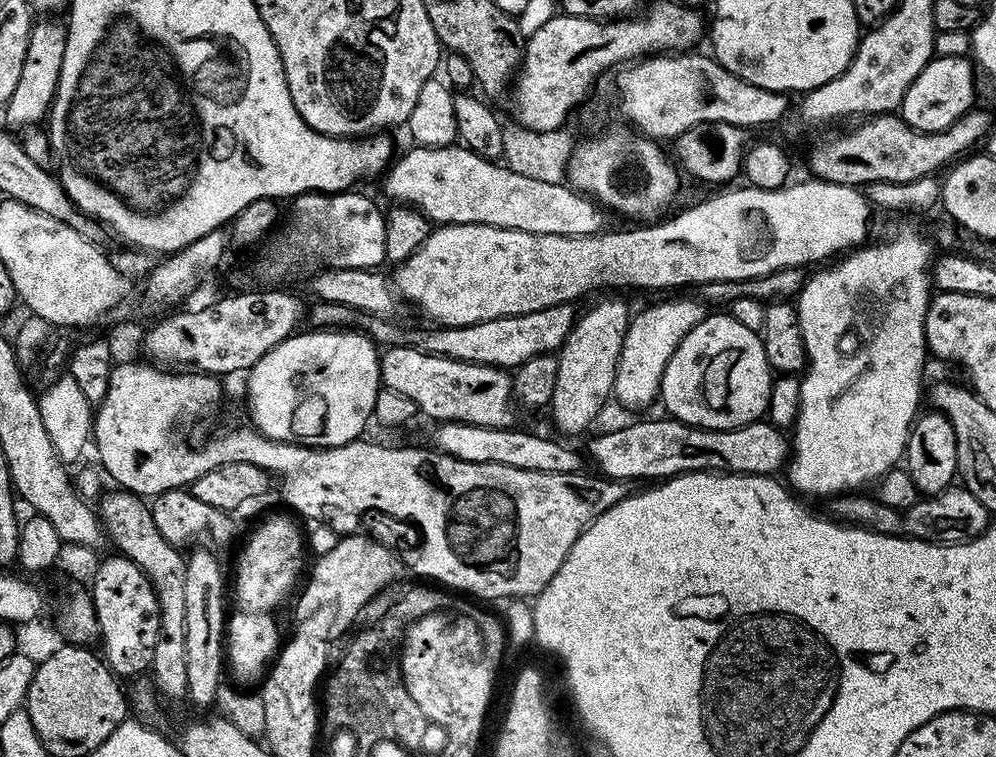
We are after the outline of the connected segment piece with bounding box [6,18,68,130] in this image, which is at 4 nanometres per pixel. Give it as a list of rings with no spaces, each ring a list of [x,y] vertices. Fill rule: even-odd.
[[[56,18],[41,20],[44,20],[41,24],[40,21],[33,23],[30,46],[26,50],[26,62],[22,62],[22,78],[18,78],[18,86],[6,105],[6,124],[12,130],[23,129],[25,125],[39,125],[47,117],[52,108],[52,100],[56,97],[68,34],[65,25],[61,21],[59,24]]]

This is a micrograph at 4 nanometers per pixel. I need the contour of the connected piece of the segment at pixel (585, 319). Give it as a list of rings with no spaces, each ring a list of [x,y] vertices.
[[[600,300],[575,317],[575,324],[558,351],[558,382],[550,405],[552,420],[568,436],[584,432],[613,395],[616,371],[630,311],[620,300]]]

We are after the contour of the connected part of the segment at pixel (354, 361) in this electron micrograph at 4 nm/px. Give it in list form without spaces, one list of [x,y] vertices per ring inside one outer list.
[[[305,330],[274,346],[247,373],[248,412],[256,431],[270,440],[333,448],[361,435],[382,387],[381,353],[359,330]]]

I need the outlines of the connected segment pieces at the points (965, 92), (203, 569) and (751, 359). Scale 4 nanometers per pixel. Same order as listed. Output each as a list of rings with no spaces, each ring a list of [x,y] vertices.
[[[934,56],[906,90],[898,109],[901,119],[917,132],[934,133],[949,128],[975,105],[974,74],[976,68],[969,57]]]
[[[200,548],[193,556],[187,557],[186,566],[186,684],[187,699],[193,700],[200,708],[212,708],[216,703],[216,691],[219,690],[222,677],[220,671],[226,668],[226,613],[224,614],[224,572],[216,561],[216,556]]]
[[[708,314],[705,315],[702,322],[698,322],[698,326],[694,326],[694,330],[690,330],[690,334],[686,334],[686,338],[682,338],[678,350],[674,350],[670,362],[666,362],[666,370],[662,374],[660,383],[659,399],[664,400],[665,406],[668,407],[667,415],[680,420],[683,424],[693,424],[695,428],[741,428],[744,424],[761,419],[767,413],[773,379],[774,373],[772,367],[768,365],[764,341],[760,339],[759,335],[754,330],[746,330],[746,326],[742,326],[742,322],[735,320],[731,314],[724,314],[724,316]]]

